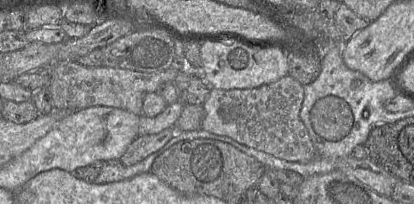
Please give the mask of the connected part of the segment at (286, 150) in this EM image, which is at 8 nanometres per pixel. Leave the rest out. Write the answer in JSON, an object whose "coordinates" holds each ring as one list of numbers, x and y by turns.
{"coordinates":[[287,75,276,82,256,88,231,90,211,88,203,104,205,115,201,123,201,129,213,134,228,136,243,145,286,161,308,163,317,158,318,153,306,126,300,118,300,110,304,100,303,87,296,79]]}

